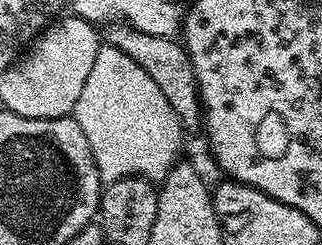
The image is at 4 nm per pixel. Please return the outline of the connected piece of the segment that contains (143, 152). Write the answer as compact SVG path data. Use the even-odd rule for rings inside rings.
M107 44L100 47L93 69L89 70L89 77L85 78L85 86L75 103L73 118L81 126L81 130L85 130L85 138L89 138L93 162L97 162L99 178L104 185L126 176L141 176L144 180L162 182L172 164L180 159L179 147L183 144L185 131L173 107L149 74L114 46Z

